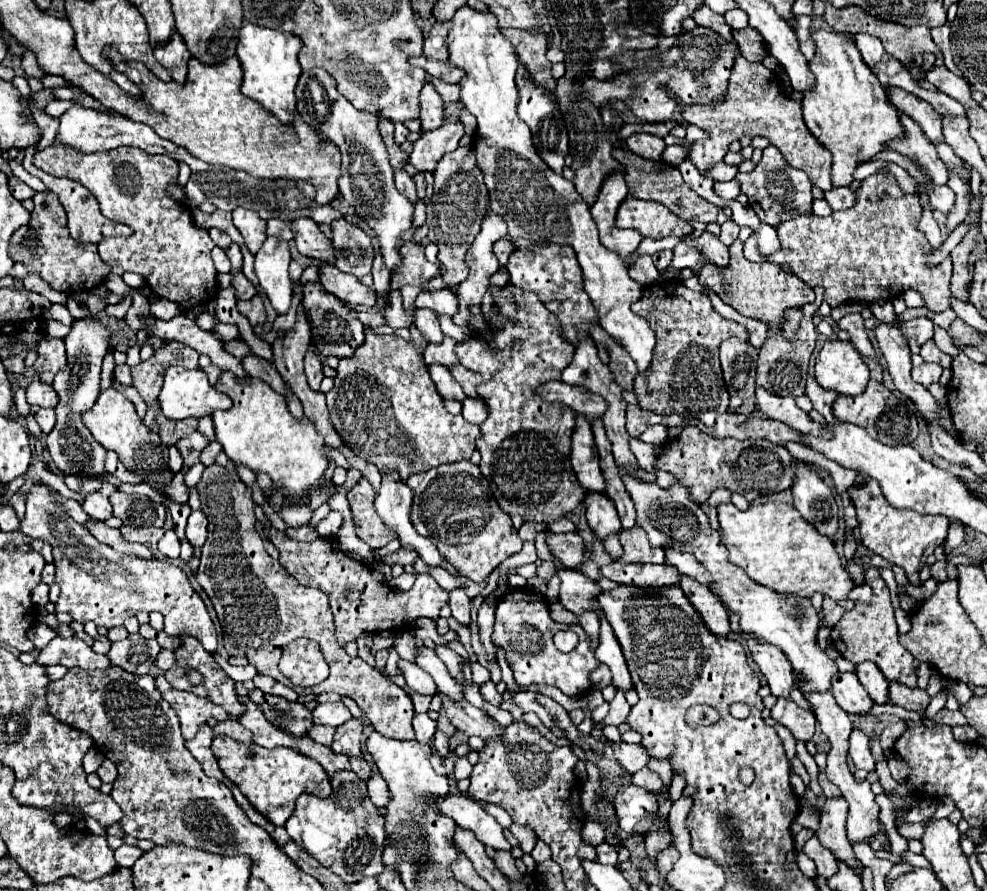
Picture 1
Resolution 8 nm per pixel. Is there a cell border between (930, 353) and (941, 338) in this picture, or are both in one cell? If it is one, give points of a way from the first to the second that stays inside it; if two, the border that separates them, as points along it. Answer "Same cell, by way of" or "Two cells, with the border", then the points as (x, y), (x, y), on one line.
Two cells, with the border (933, 339), (936, 346), (942, 352), (944, 352), (944, 354), (948, 354), (948, 356), (952, 356), (953, 358)

